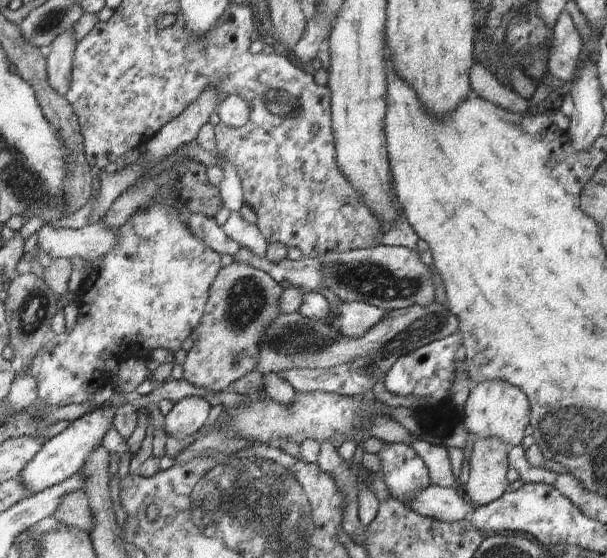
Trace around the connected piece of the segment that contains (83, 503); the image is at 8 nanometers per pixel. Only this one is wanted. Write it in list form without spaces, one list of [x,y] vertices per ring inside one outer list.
[[[79,490],[64,496],[64,500],[60,502],[58,512],[54,512],[53,518],[66,524],[66,527],[80,528],[86,533],[89,533],[94,526],[92,520],[96,520],[96,518],[92,518],[88,496]]]

